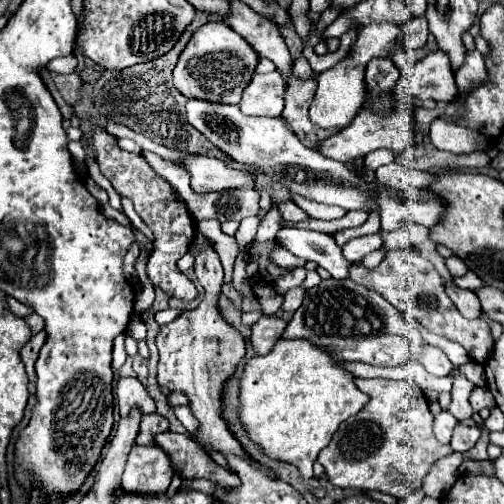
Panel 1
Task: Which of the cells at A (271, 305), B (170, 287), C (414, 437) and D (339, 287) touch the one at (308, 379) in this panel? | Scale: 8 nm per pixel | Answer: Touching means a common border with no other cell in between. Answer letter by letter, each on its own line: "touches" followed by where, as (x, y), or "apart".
A: apart
B: apart
C: touches (348, 418)
D: touches (316, 345)

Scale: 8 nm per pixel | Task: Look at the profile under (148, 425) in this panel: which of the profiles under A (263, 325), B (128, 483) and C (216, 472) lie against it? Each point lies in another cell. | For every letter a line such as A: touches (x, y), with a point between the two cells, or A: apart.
A: apart
B: touches (144, 444)
C: touches (158, 432)

